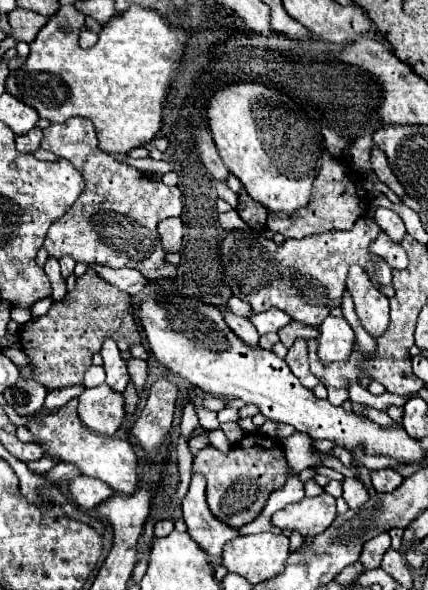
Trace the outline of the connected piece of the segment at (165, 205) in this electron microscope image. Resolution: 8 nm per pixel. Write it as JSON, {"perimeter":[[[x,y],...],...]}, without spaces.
{"perimeter":[[[69,118],[63,124],[51,124],[43,130],[41,148],[51,150],[57,158],[69,160],[83,176],[85,190],[77,202],[57,218],[45,236],[49,256],[73,256],[77,262],[95,262],[109,268],[135,268],[149,280],[177,278],[177,266],[165,260],[157,224],[171,216],[181,216],[179,188],[165,186],[137,168],[119,162],[115,156],[105,154],[97,146],[95,128],[85,118]]]}

